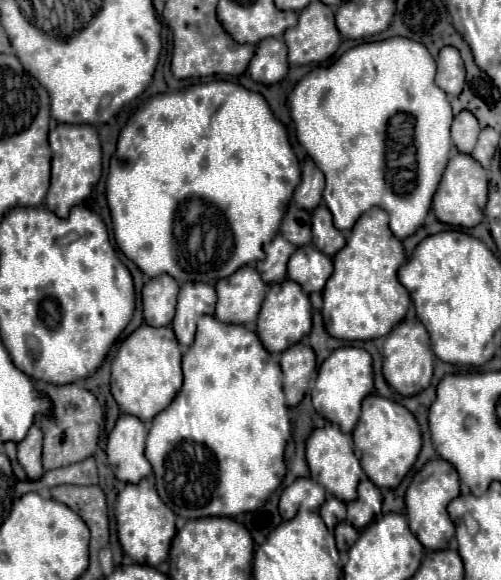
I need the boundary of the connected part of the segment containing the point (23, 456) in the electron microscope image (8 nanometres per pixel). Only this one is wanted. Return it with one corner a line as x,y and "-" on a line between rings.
31,425
27,437
17,443
17,461
21,463
29,479
39,479
45,473
41,465
41,443
43,435
37,425

